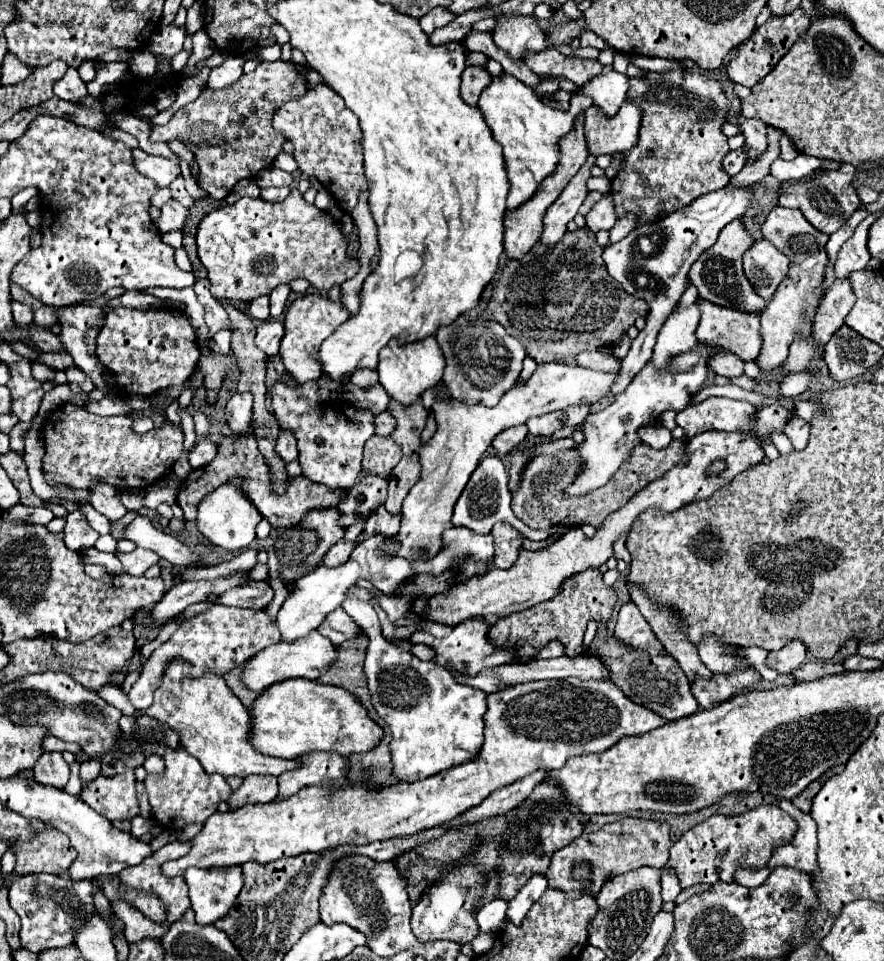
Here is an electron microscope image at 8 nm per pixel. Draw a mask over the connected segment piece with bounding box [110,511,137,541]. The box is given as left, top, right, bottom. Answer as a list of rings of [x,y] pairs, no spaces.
[[[128,511],[126,515],[112,525],[112,532],[110,533],[117,541],[122,539],[124,528],[136,518],[136,512]]]

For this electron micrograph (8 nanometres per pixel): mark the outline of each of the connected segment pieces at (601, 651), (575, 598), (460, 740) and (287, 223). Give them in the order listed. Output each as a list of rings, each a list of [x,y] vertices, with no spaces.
[[[596,636],[592,646],[594,654],[602,658],[606,666],[614,672],[614,684],[618,684],[630,700],[642,704],[644,708],[656,712],[664,720],[676,720],[682,716],[692,714],[692,704],[696,704],[696,698],[690,692],[690,686],[686,680],[672,682],[672,666],[678,666],[678,662],[670,656],[642,656],[640,652],[622,652],[618,648],[618,642],[614,638],[600,638]]]
[[[586,570],[566,580],[558,596],[554,596],[552,600],[498,620],[490,628],[490,640],[494,640],[494,644],[500,644],[502,648],[516,648],[518,658],[522,660],[538,654],[550,640],[560,640],[566,646],[566,656],[578,656],[578,654],[584,654],[582,638],[584,638],[588,620],[590,618],[598,622],[608,620],[614,604],[616,604],[614,588],[608,588],[602,582],[602,574],[598,570]]]
[[[348,598],[342,602],[342,608],[364,628],[366,636],[370,638],[368,652],[366,652],[366,664],[364,674],[368,682],[368,690],[372,692],[372,704],[378,712],[378,716],[388,724],[390,728],[390,754],[392,754],[392,776],[402,782],[422,780],[436,772],[442,772],[450,766],[458,766],[462,762],[472,760],[484,740],[482,728],[484,728],[484,712],[486,712],[486,694],[482,690],[476,690],[472,686],[458,684],[446,668],[434,664],[434,662],[422,662],[410,652],[402,652],[400,648],[392,646],[380,632],[380,622],[374,612],[374,608],[360,598]]]
[[[292,190],[290,196],[278,204],[264,202],[262,198],[242,198],[234,204],[226,204],[216,212],[210,212],[198,226],[196,244],[198,256],[206,266],[208,278],[212,282],[212,294],[216,298],[254,300],[258,296],[270,294],[278,284],[292,282],[294,278],[306,278],[319,291],[328,291],[332,286],[340,286],[354,278],[360,270],[360,258],[358,254],[350,256],[352,236],[354,234],[344,234],[338,220],[328,218],[328,214],[316,206],[310,206],[300,190]]]

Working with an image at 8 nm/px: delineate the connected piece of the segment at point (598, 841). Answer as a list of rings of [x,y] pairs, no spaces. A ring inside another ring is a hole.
[[[628,816],[624,820],[602,826],[600,830],[588,834],[586,838],[582,834],[580,838],[572,840],[568,846],[564,846],[562,850],[556,850],[552,854],[550,868],[546,870],[548,886],[550,888],[562,888],[564,892],[570,892],[570,896],[578,896],[580,886],[570,876],[572,864],[576,864],[578,860],[586,860],[586,862],[594,864],[594,884],[588,888],[594,894],[600,892],[602,882],[612,874],[630,872],[638,866],[662,868],[662,866],[666,866],[666,862],[670,858],[670,832],[672,832],[672,826],[668,822],[656,822],[656,820]]]

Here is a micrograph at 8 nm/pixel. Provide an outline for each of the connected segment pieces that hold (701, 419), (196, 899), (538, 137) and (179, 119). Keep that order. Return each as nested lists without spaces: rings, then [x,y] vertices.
[[[706,398],[700,404],[692,404],[678,412],[678,426],[684,428],[686,436],[696,436],[706,430],[726,430],[742,428],[742,420],[754,414],[754,406],[748,402],[732,398]]]
[[[230,866],[230,868],[188,868],[184,876],[188,888],[190,888],[190,902],[192,910],[196,912],[198,924],[214,924],[216,920],[228,916],[230,908],[234,906],[240,890],[242,890],[242,868],[240,866]]]
[[[502,72],[500,76],[492,76],[492,82],[484,88],[478,108],[484,112],[492,136],[504,148],[504,162],[510,180],[508,192],[508,210],[518,208],[524,204],[540,182],[554,172],[558,164],[558,140],[573,126],[574,118],[581,111],[586,111],[592,105],[592,99],[585,96],[574,95],[570,101],[568,112],[550,108],[530,90],[526,84],[516,80],[514,76]]]
[[[262,62],[254,72],[242,74],[230,88],[202,92],[196,102],[180,108],[168,124],[154,126],[150,142],[182,142],[198,160],[198,186],[214,200],[224,200],[238,180],[256,176],[280,154],[286,138],[270,128],[274,108],[280,108],[286,100],[302,92],[306,92],[306,82],[298,74],[294,62]]]

